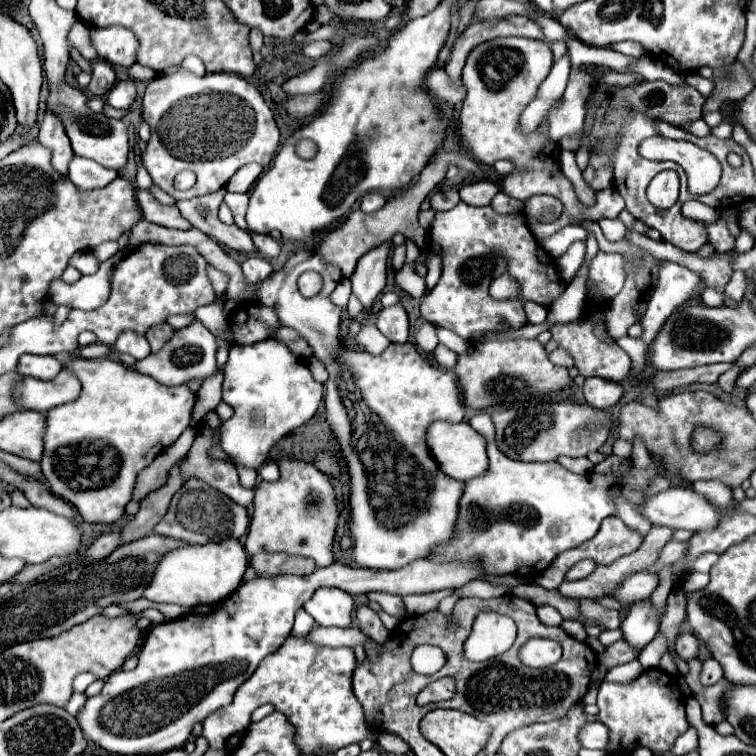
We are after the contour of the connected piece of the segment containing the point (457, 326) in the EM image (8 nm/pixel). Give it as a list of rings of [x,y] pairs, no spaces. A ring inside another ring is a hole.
[[[460,202],[456,208],[446,210],[446,212],[436,212],[432,228],[430,228],[430,244],[428,250],[432,252],[440,252],[442,258],[442,276],[438,280],[438,284],[434,286],[434,290],[426,292],[420,304],[420,312],[424,316],[426,322],[434,324],[434,326],[442,326],[448,328],[452,332],[456,332],[462,338],[472,338],[474,332],[488,332],[498,328],[498,324],[504,320],[506,324],[510,324],[512,328],[520,328],[526,324],[526,314],[524,314],[524,302],[532,300],[536,304],[542,306],[550,306],[568,286],[558,270],[556,264],[552,262],[552,258],[540,248],[540,244],[536,242],[536,238],[530,232],[528,220],[524,212],[512,212],[512,214],[498,214],[492,206],[468,206],[464,202]],[[492,274],[512,274],[512,278],[520,284],[520,298],[518,300],[496,300],[490,296],[488,288],[492,282]]]

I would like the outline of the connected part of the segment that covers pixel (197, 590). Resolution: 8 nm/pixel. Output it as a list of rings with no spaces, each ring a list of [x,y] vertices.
[[[234,538],[222,540],[218,544],[210,542],[204,546],[184,546],[160,558],[152,584],[144,592],[144,598],[152,602],[172,602],[188,608],[194,608],[198,604],[216,604],[220,600],[226,600],[242,584],[244,572],[246,550]]]

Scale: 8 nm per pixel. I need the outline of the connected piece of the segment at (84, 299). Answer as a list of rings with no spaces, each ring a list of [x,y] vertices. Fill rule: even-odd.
[[[144,242],[128,244],[122,252],[118,252],[110,260],[102,262],[100,270],[96,274],[82,276],[76,284],[66,284],[62,280],[54,280],[52,286],[50,286],[50,300],[56,302],[56,304],[66,304],[70,308],[78,308],[78,310],[94,310],[94,308],[98,308],[100,304],[104,304],[104,300],[108,300],[110,280],[112,280],[112,272],[116,270],[116,264],[126,254],[130,254],[132,250],[136,250],[142,244]]]

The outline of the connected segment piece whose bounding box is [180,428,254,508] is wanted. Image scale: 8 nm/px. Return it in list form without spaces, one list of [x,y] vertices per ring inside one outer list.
[[[200,428],[184,462],[180,464],[184,482],[190,478],[198,478],[222,494],[230,496],[234,502],[242,506],[252,506],[254,490],[242,488],[238,480],[238,472],[230,460],[214,460],[209,455],[212,446],[212,428]]]

